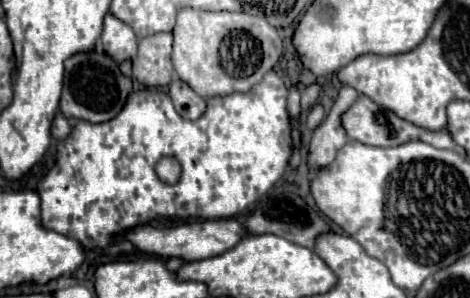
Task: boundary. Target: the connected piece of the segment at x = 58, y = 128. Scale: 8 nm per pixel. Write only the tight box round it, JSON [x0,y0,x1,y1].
[52,111,70,139]

